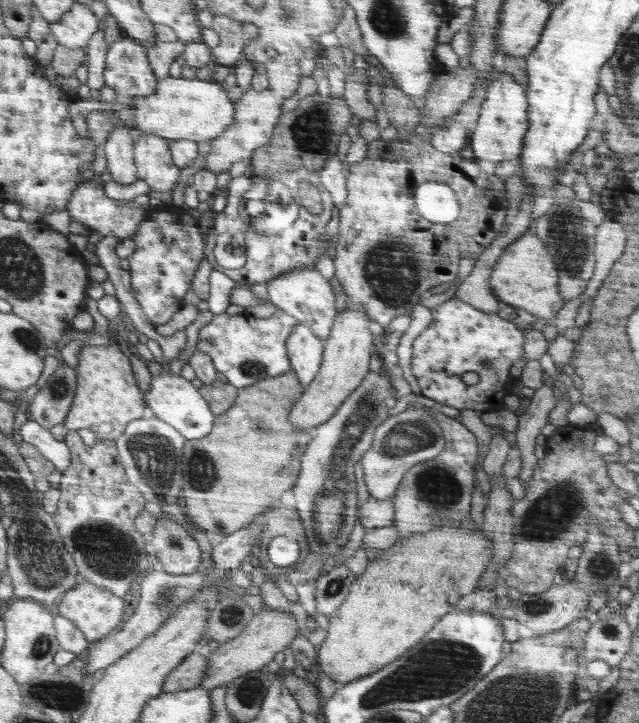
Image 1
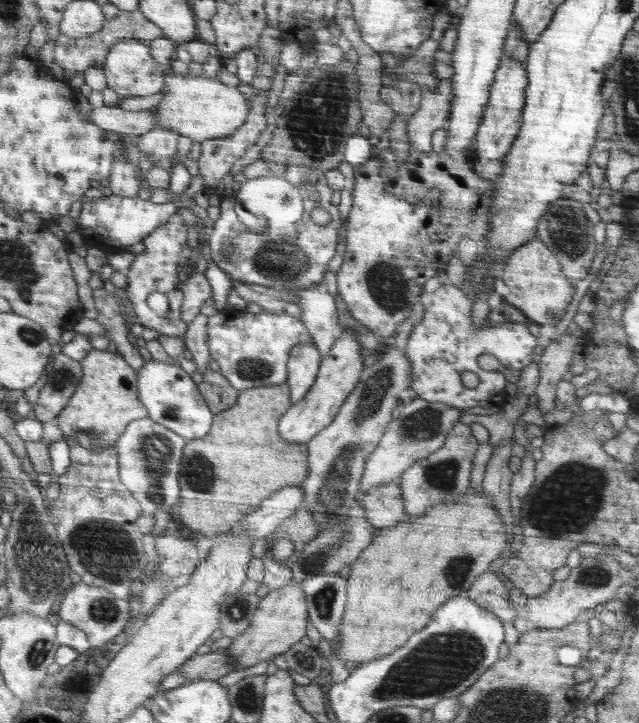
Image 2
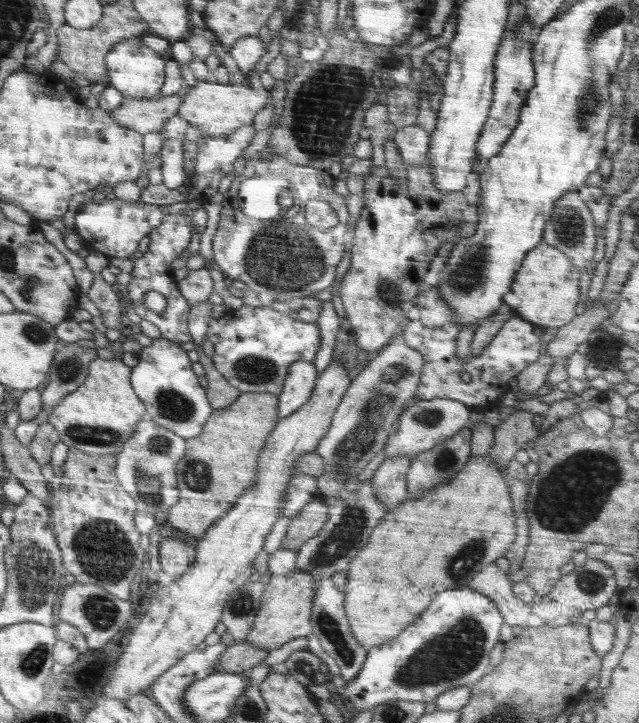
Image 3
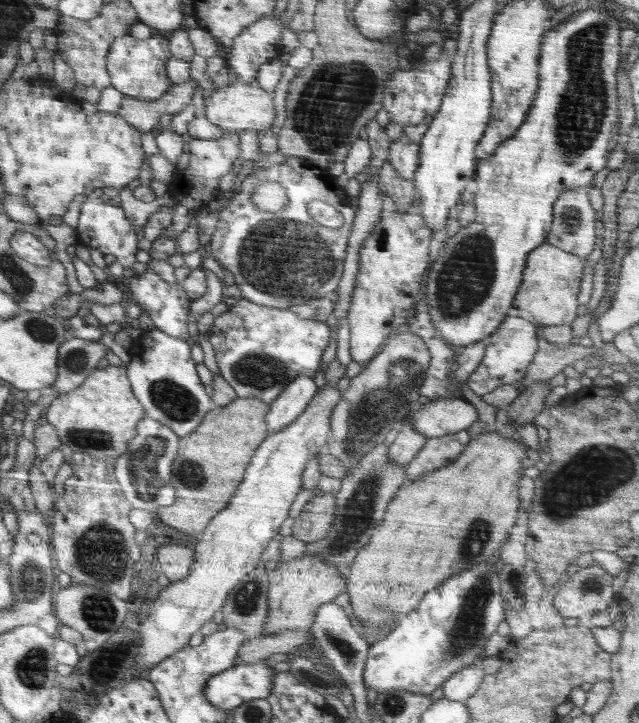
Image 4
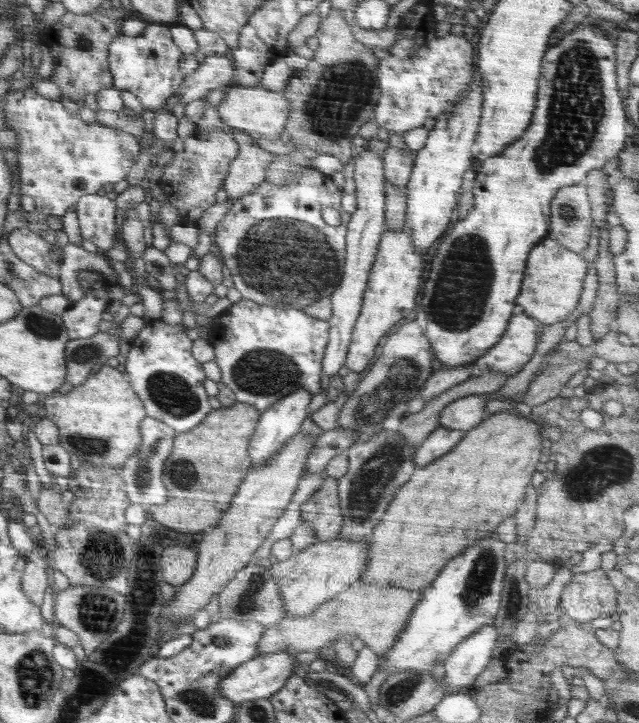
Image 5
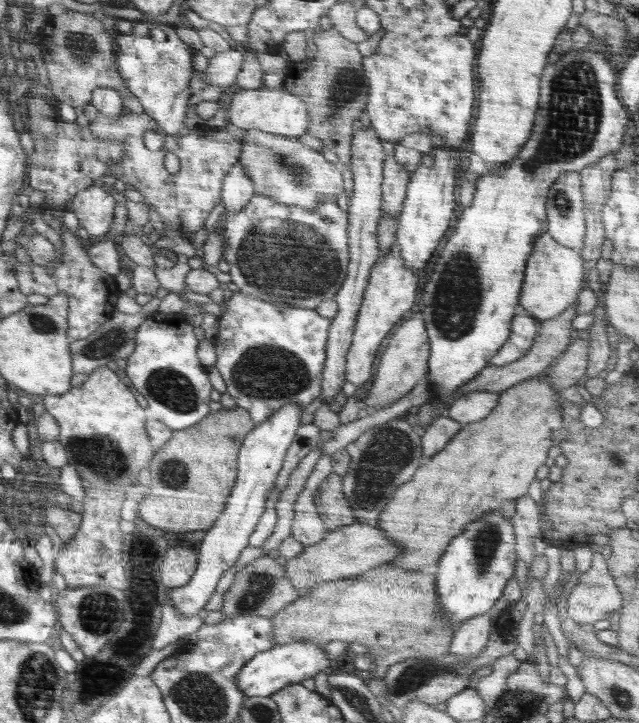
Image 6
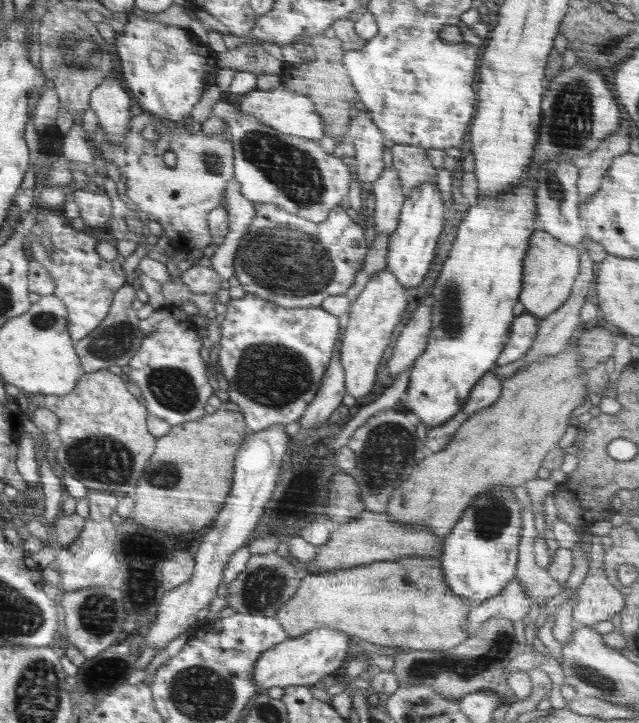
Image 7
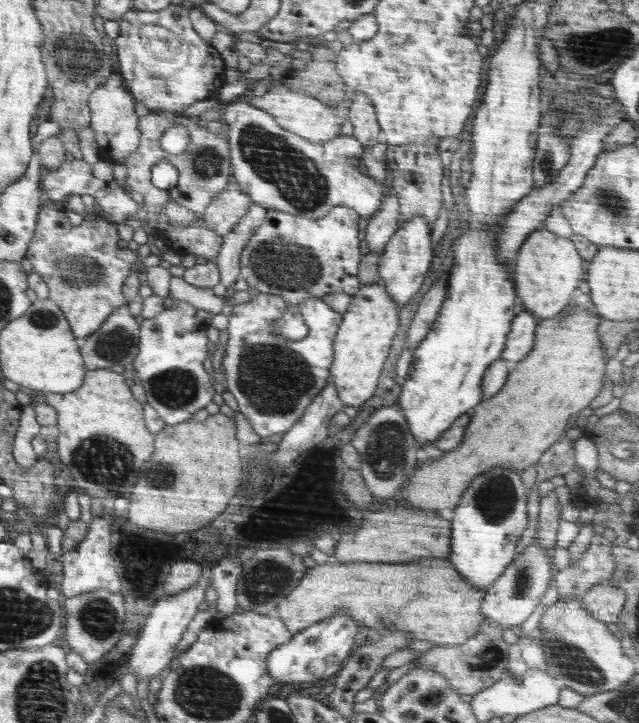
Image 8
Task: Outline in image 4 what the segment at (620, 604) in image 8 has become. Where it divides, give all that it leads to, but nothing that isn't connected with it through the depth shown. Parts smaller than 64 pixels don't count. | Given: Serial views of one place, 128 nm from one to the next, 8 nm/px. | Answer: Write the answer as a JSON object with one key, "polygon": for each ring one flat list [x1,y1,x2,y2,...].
{"polygon":[[596,562,580,567,561,585,554,607,564,618,590,617,612,604,612,576]]}

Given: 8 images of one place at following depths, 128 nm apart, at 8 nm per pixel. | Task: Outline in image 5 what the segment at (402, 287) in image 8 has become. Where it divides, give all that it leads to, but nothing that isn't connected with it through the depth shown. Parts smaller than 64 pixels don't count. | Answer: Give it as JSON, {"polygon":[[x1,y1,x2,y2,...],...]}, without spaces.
{"polygon":[[476,64,476,76,472,78,472,89,467,98,459,103,452,115,436,119,435,128,420,151,414,153,413,168,406,188,406,225,411,232,411,242,420,254,426,252,448,228,456,194,462,188,462,176,472,164,472,144,476,142,480,121,482,121,483,95,482,78]]}

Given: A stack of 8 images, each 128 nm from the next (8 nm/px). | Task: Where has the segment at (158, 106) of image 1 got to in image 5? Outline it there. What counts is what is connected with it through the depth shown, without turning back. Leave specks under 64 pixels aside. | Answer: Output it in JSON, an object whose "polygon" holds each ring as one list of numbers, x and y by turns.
{"polygon":[[241,85,229,87,224,100,217,108,220,120,233,130,238,129,274,142,278,139,280,132,285,132,284,126,287,126,291,117,291,102,282,94,282,91,270,92,260,85,258,87]]}

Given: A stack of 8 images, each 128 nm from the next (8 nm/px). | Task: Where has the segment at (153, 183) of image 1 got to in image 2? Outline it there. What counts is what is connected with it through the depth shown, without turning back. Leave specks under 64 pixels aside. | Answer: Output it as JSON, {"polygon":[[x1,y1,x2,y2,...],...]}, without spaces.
{"polygon":[[159,127,150,133,140,136,138,148,143,153,153,155,156,163,162,158,179,155,178,144,180,144,182,136,178,130]]}

